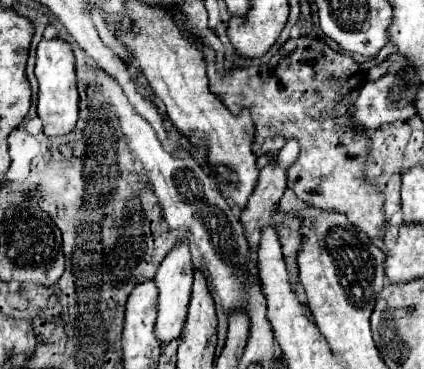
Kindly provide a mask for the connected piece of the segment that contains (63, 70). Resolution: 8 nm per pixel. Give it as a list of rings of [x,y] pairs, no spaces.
[[[61,38],[41,40],[37,48],[37,64],[35,76],[39,80],[39,98],[37,98],[37,116],[43,122],[45,136],[59,136],[67,134],[75,128],[79,116],[79,94],[77,94],[77,80],[75,80],[75,56],[71,46]]]

